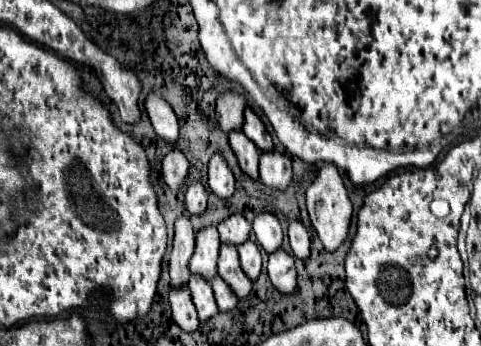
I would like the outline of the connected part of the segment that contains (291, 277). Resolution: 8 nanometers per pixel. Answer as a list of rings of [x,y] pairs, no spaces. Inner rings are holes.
[[[277,249],[275,253],[269,255],[269,263],[267,263],[267,273],[271,283],[281,291],[281,293],[293,293],[297,287],[297,273],[295,273],[295,263],[293,257],[283,251]]]

